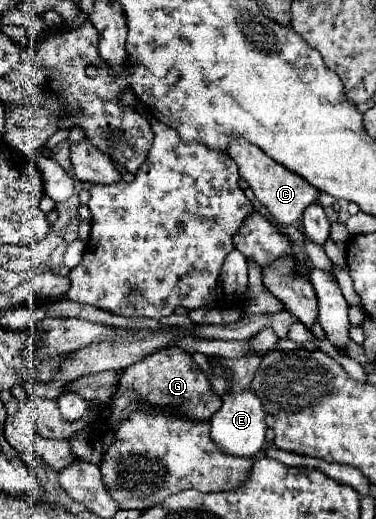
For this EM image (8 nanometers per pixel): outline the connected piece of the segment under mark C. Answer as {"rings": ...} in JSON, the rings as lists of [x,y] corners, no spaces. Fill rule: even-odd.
{"rings":[[[233,139],[227,147],[229,157],[237,163],[239,167],[239,175],[247,181],[247,185],[253,189],[257,201],[283,225],[289,223],[297,223],[301,221],[303,209],[309,207],[311,203],[315,203],[319,199],[319,191],[315,187],[311,187],[303,177],[299,177],[297,173],[289,171],[287,167],[283,167],[281,163],[275,163],[269,155],[265,155],[259,147],[247,143],[245,139]]]}

